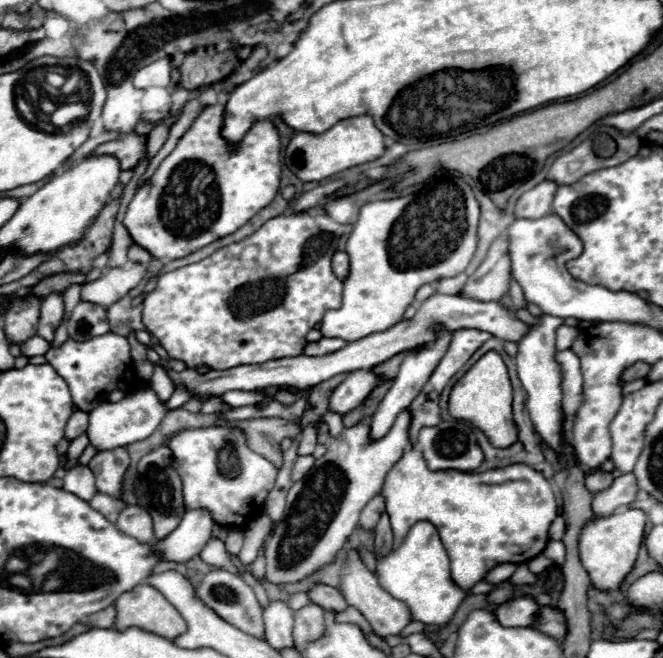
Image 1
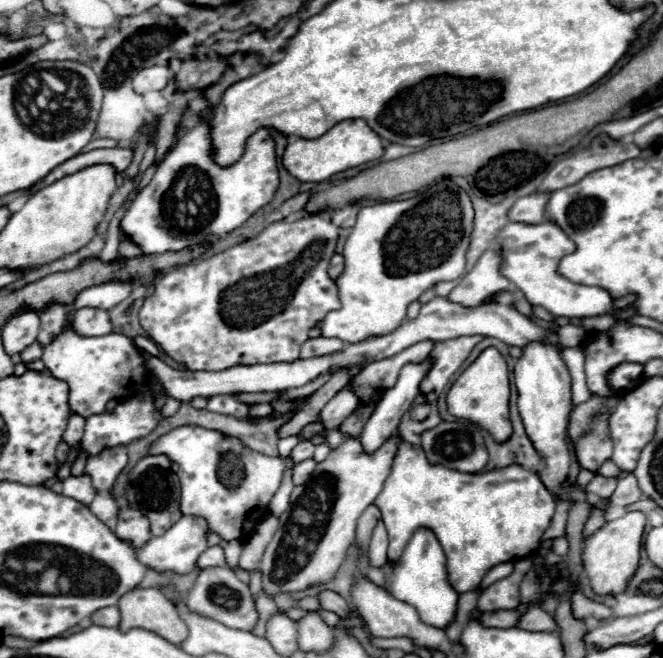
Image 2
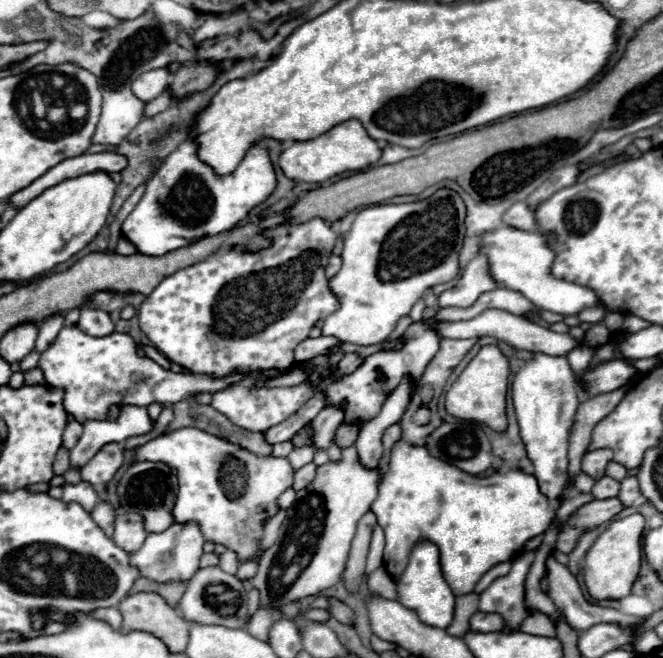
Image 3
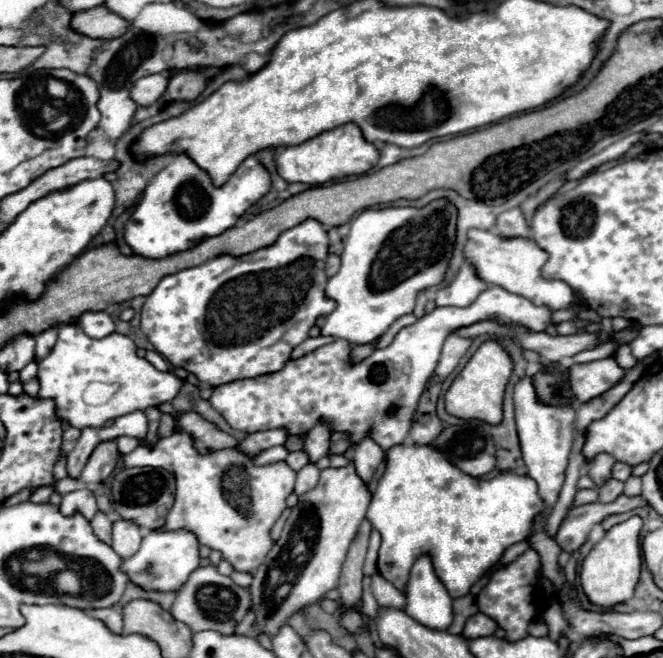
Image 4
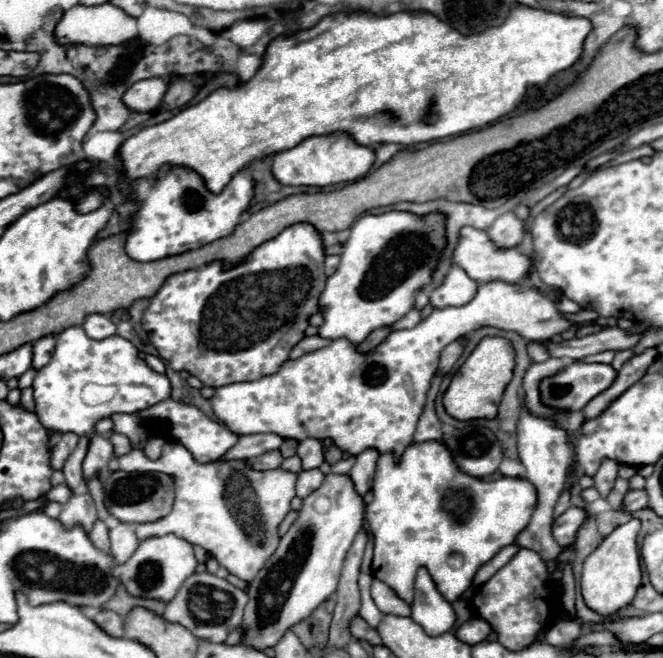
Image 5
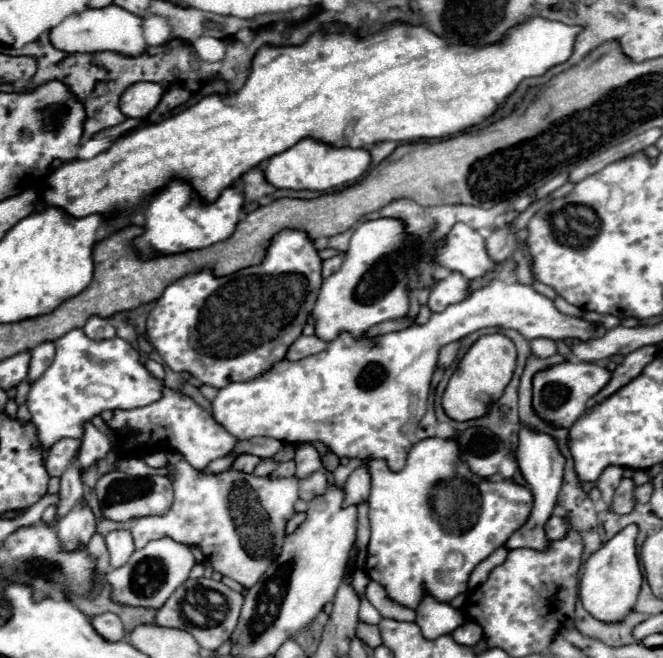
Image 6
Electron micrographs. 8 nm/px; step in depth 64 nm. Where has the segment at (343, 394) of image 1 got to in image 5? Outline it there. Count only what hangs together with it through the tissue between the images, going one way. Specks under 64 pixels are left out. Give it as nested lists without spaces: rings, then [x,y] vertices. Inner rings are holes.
[[[302,440],[298,444],[298,458],[302,460],[302,470],[312,470],[312,468],[320,468],[320,464],[324,462],[322,456],[322,444],[320,440]]]

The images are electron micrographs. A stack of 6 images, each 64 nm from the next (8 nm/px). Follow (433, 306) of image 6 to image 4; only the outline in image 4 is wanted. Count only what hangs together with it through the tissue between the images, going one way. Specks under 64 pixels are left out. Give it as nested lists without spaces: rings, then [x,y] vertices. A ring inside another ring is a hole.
[[[462,264],[454,280],[436,292],[436,306],[468,306],[484,288],[488,288],[488,284],[476,278],[468,264]]]

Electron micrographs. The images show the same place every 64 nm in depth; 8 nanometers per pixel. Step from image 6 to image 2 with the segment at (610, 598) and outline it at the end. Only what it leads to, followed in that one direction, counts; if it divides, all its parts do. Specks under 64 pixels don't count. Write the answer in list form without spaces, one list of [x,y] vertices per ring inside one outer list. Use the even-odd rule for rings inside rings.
[[[628,512],[618,520],[606,522],[596,534],[586,538],[582,550],[582,564],[590,580],[590,588],[598,596],[616,596],[626,592],[626,586],[634,572],[638,570],[640,548],[642,548],[642,534],[644,534],[646,516],[642,512]]]

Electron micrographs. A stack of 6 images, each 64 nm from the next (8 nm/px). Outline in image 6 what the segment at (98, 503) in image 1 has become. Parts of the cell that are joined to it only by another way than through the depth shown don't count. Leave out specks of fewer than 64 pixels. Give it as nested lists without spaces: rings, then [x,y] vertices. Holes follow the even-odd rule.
[[[100,534],[92,536],[92,540],[88,544],[88,554],[96,560],[96,572],[100,576],[104,576],[110,570],[110,564],[108,564],[108,550],[106,550],[104,538]]]

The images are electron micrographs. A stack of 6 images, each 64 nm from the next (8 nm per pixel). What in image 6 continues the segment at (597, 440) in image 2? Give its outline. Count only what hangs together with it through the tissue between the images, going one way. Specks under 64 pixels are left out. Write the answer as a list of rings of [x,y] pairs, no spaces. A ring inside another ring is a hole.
[[[612,466],[612,468],[606,468],[600,476],[600,480],[596,482],[598,490],[602,492],[602,498],[604,498],[604,504],[610,506],[612,504],[612,498],[614,498],[614,492],[620,484],[620,480],[624,478],[624,468],[620,466]]]

